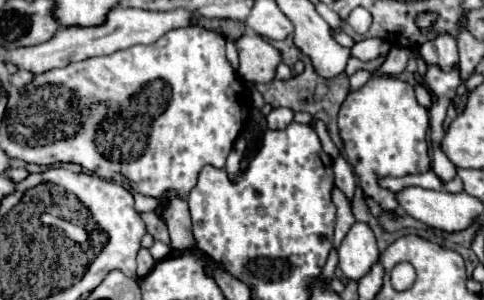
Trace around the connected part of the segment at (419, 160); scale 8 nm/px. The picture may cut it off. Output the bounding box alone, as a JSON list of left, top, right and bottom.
[339,76,431,218]

